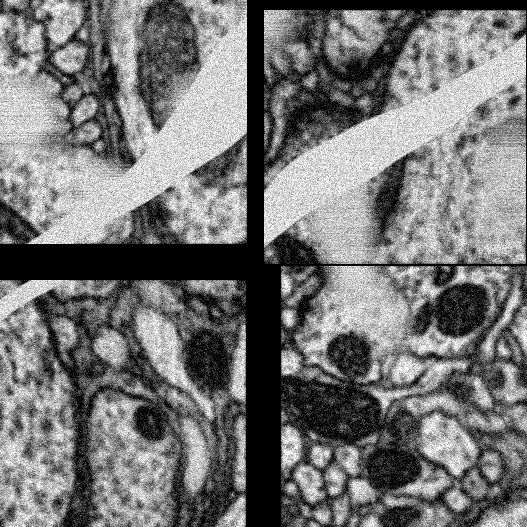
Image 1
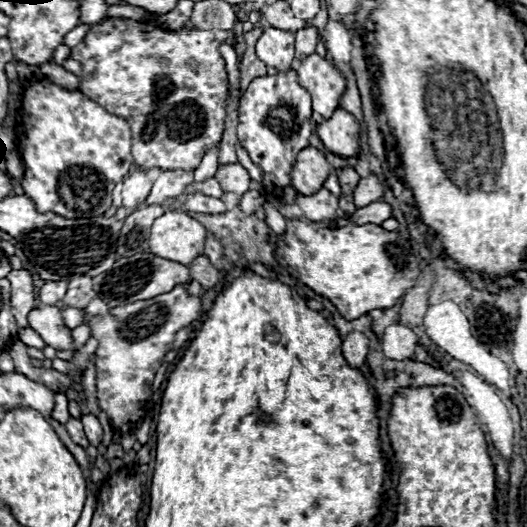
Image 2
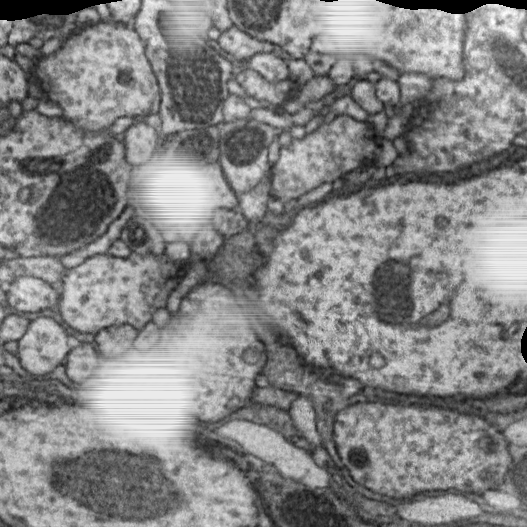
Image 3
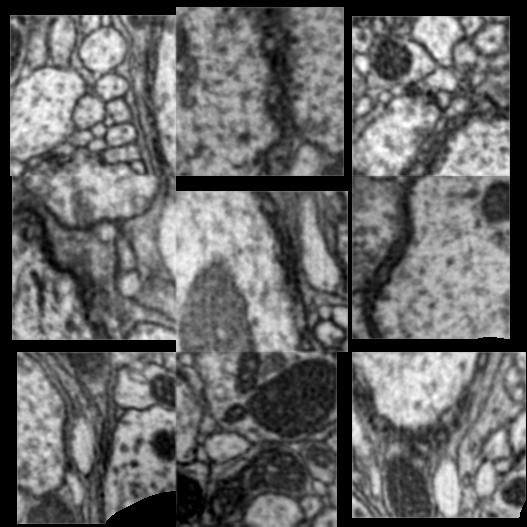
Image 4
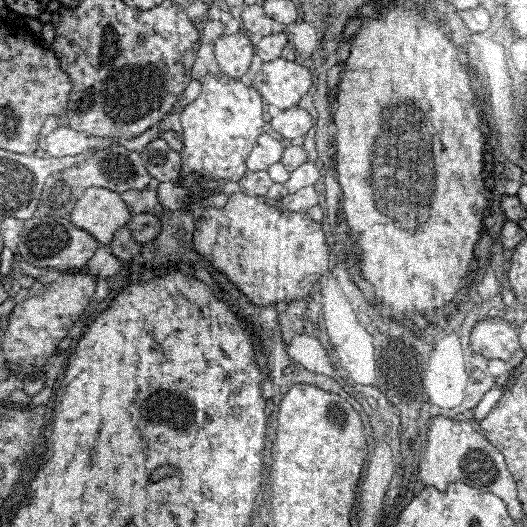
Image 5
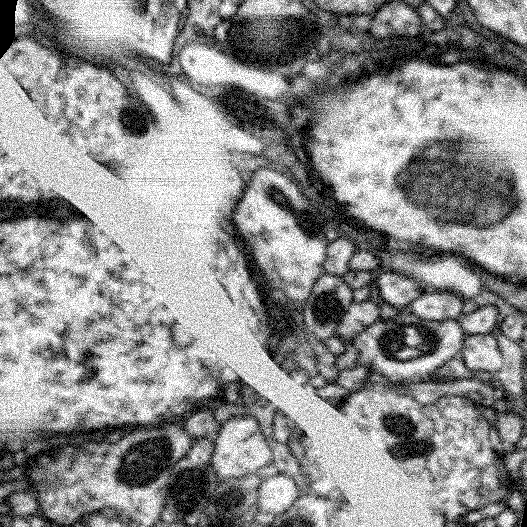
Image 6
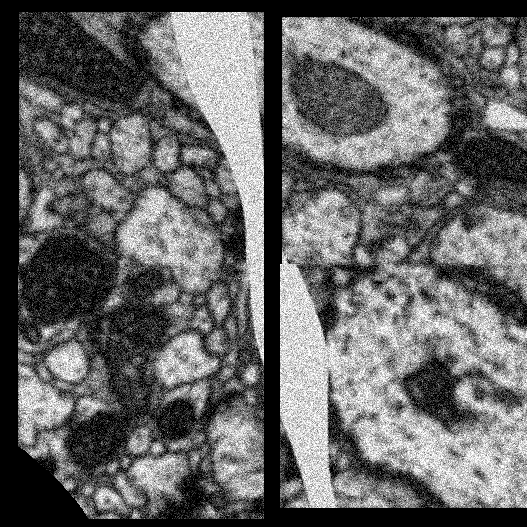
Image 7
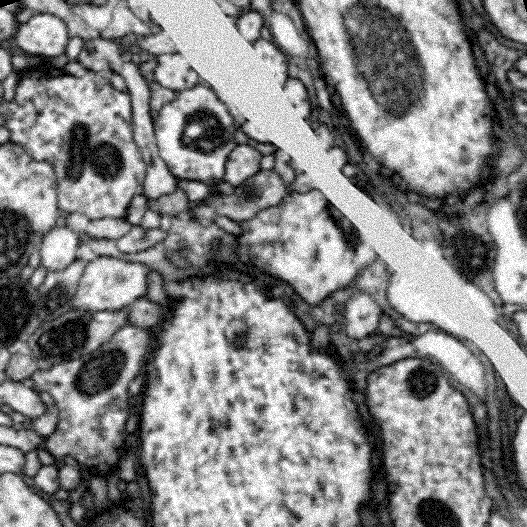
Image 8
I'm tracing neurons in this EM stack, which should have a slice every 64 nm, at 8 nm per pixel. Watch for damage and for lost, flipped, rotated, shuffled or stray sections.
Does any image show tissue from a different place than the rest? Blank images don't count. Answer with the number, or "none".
none

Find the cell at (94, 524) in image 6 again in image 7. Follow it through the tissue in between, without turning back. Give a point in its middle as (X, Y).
(130, 494)

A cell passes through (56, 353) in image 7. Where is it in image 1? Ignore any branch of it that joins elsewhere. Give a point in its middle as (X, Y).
(406, 370)

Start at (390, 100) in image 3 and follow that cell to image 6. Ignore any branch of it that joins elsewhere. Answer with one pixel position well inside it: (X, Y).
(27, 526)

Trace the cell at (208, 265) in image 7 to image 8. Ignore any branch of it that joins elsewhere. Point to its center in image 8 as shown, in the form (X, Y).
(201, 160)

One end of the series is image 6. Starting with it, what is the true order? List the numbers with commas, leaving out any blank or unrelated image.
6, 8, 2, 1, 5, 3, 4, 7

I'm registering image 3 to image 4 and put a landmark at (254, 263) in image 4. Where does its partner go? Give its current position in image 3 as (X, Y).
(64, 516)

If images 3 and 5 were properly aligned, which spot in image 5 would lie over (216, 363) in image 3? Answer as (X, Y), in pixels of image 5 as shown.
(268, 255)

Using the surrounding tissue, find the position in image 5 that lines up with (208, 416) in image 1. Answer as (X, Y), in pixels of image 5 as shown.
(397, 414)

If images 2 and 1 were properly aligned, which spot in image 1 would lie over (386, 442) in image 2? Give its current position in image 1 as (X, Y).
(84, 448)

